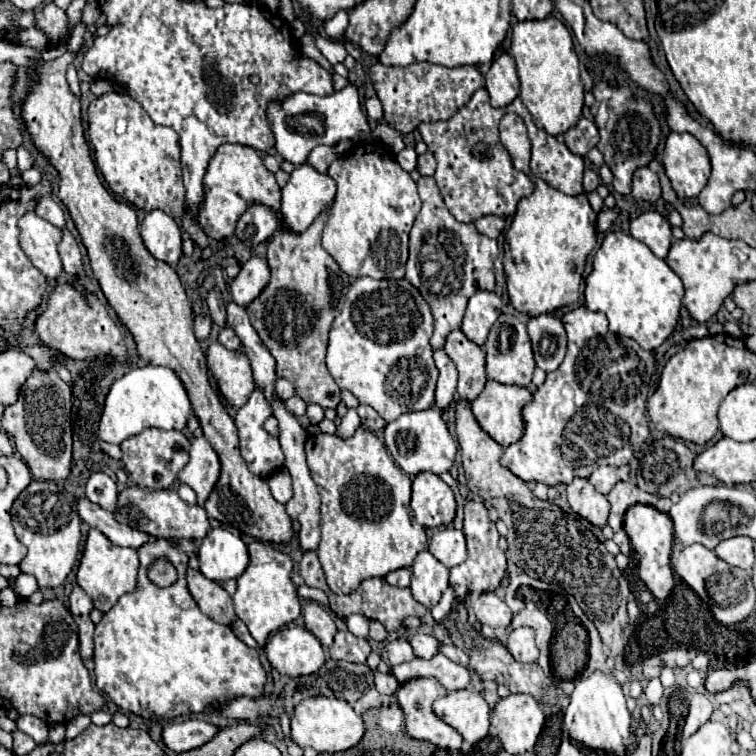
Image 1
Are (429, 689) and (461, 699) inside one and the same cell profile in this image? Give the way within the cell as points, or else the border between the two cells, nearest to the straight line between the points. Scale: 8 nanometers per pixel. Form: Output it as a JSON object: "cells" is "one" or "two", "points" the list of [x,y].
{"cells":"two","points":[[449,691],[446,696],[438,698],[432,704],[432,710],[440,720],[452,726],[462,736],[463,741]]}

